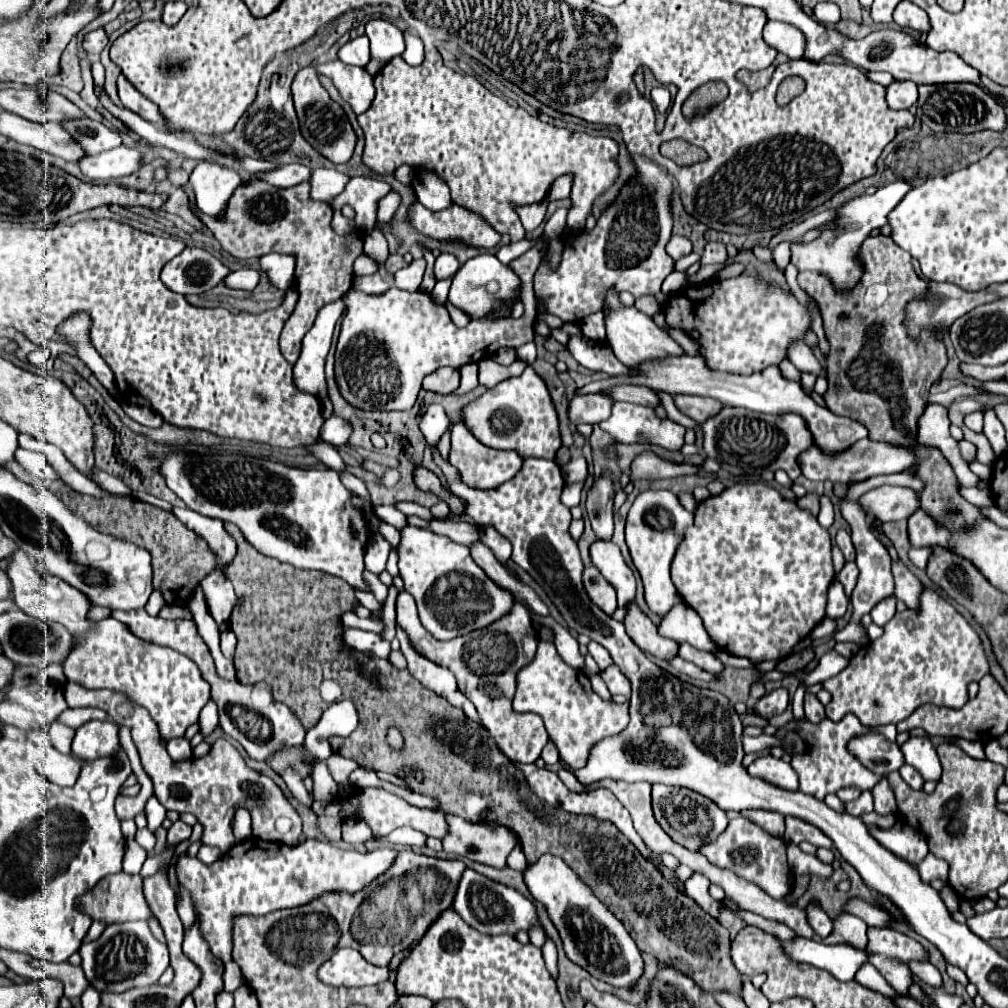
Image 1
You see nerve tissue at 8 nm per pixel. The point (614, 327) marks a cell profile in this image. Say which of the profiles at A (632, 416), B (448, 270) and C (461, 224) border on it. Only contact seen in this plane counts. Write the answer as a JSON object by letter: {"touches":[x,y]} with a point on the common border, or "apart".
{"A":"apart","B":"apart","C":"apart"}

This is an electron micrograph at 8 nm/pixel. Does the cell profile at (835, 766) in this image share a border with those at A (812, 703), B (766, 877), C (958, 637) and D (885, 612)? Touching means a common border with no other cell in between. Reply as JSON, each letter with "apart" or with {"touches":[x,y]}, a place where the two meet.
{"A":{"touches":[815,722]},"B":"apart","C":{"touches":[859,720]},"D":"apart"}

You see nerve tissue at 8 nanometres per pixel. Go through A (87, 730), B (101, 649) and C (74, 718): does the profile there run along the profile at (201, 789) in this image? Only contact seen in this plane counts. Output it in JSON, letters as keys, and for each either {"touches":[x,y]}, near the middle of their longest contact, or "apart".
{"A":{"touches":[112,721]},"B":{"touches":[125,696]},"C":{"touches":[92,707]}}

